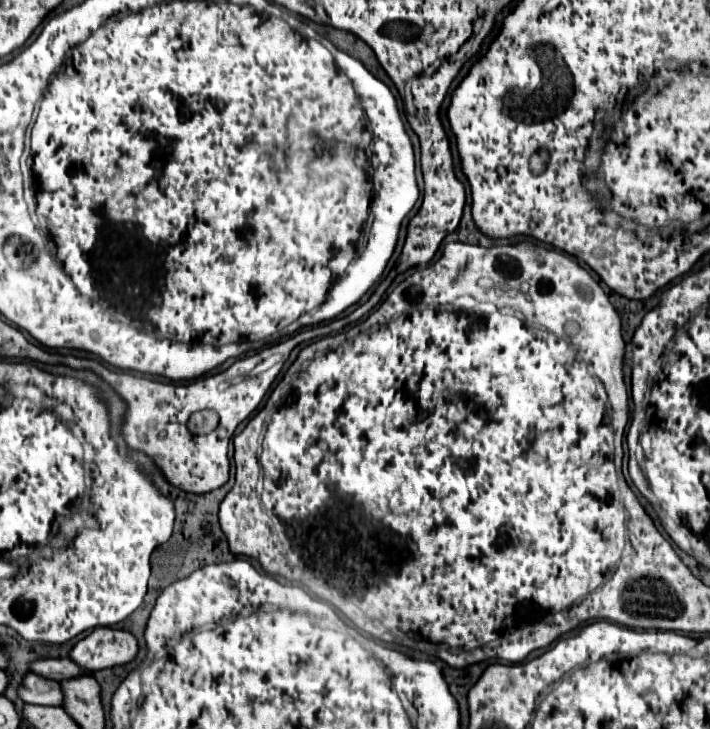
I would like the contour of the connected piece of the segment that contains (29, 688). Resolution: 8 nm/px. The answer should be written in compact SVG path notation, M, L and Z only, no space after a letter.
M26 673L22 677L22 685L18 687L18 697L24 703L32 705L62 705L60 683L44 679L34 673Z

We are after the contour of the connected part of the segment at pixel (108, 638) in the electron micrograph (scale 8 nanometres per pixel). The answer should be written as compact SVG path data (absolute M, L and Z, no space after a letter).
M94 629L70 651L70 659L86 671L100 671L132 661L138 653L134 635L120 629Z

